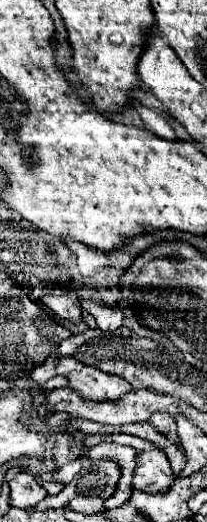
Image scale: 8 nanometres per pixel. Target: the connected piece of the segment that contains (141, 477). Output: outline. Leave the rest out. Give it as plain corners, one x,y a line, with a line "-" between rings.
137,451
133,489
145,493
165,493
175,481
175,473
163,451

